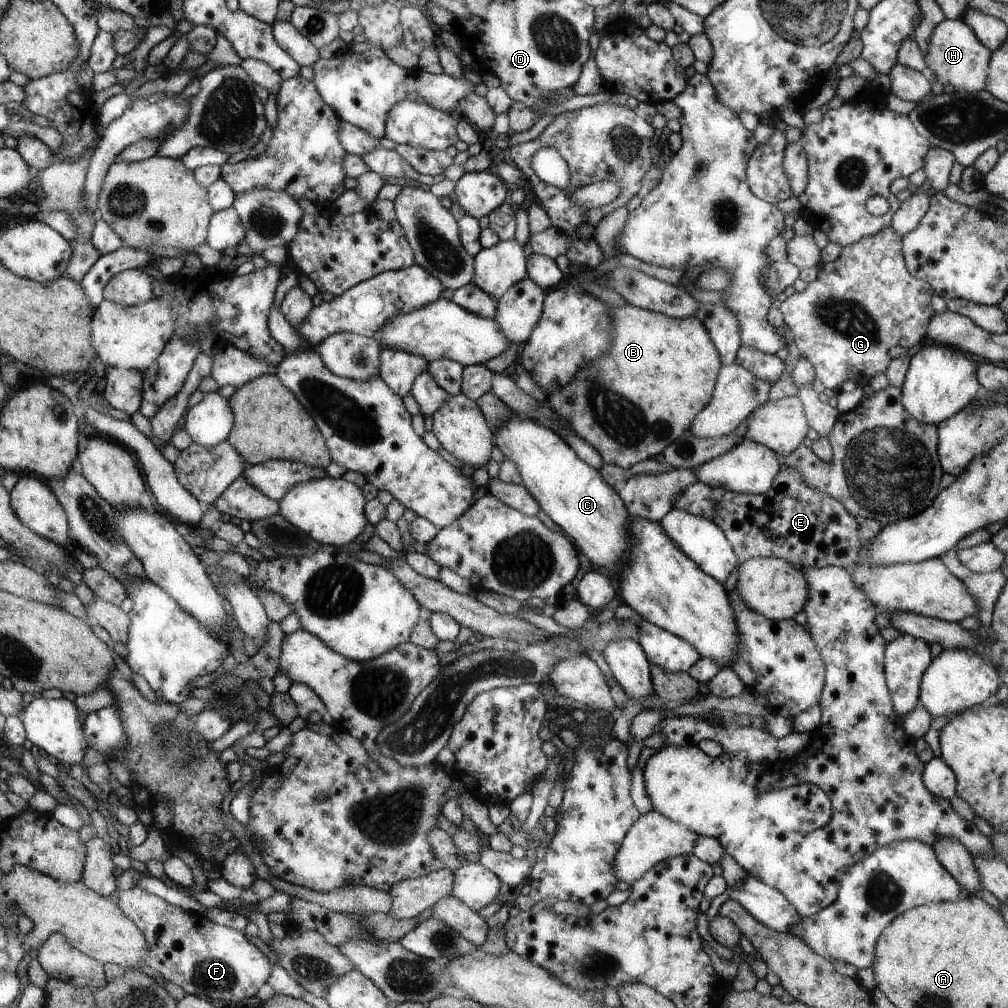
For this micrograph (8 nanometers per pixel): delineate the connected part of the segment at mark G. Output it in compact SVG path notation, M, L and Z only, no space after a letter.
M888 225L872 236L861 238L858 242L845 246L836 260L819 265L820 270L816 280L811 281L806 289L802 292L795 292L784 300L784 302L781 302L779 309L782 311L784 320L786 321L787 330L794 334L794 342L796 342L801 356L810 361L810 364L814 367L816 378L819 378L823 382L825 388L837 391L838 388L840 388L840 384L848 380L848 378L854 379L860 386L864 387L869 384L870 379L875 374L884 373L888 368L889 362L891 361L888 350L890 350L892 346L903 346L907 350L914 351L922 343L927 341L926 327L932 316L936 314L930 302L935 292L926 281L917 279L908 270L903 257L903 242L901 240L901 234L892 225Z

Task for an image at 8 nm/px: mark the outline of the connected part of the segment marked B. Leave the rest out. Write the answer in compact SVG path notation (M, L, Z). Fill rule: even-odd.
M630 303L622 308L609 308L611 312L611 346L598 360L586 363L575 374L574 380L566 388L562 388L550 396L547 402L559 415L562 415L573 426L578 437L582 437L591 447L594 447L602 457L604 464L616 465L623 469L634 466L637 462L646 459L654 459L667 446L670 446L677 438L680 438L689 430L696 415L710 402L720 367L722 366L718 349L712 342L706 327L695 316L685 319L675 319L662 313L641 309Z

